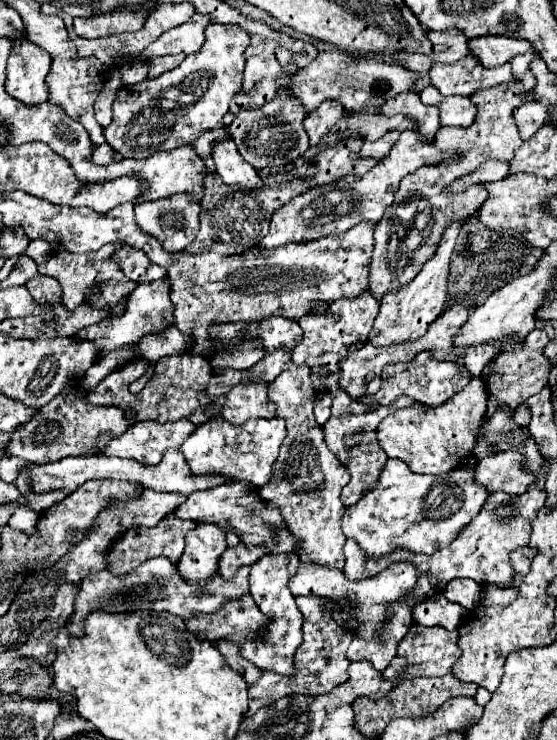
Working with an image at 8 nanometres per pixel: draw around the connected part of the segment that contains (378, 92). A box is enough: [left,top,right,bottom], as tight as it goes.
[291,50,419,112]

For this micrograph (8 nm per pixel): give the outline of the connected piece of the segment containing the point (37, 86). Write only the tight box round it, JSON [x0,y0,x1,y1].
[7,40,51,106]

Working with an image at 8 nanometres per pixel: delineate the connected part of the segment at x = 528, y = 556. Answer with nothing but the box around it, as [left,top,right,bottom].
[509,548,535,586]

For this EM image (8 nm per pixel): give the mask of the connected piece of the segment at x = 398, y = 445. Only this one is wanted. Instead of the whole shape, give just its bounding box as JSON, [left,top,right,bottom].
[377,378,487,474]

